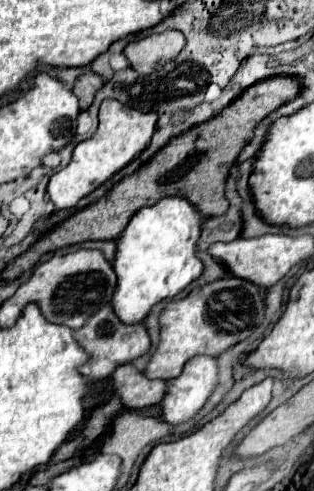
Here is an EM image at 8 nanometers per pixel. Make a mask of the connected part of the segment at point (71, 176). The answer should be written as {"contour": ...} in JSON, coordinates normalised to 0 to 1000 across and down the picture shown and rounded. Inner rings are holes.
{"contour":[[[334,202],[322,210],[315,263],[303,267],[303,275],[258,287],[239,299],[220,336],[201,340],[194,348],[182,348],[156,365],[150,393],[156,393],[156,405],[175,422],[175,430],[194,430],[207,422],[239,422],[271,397],[283,397],[290,389],[322,381],[347,360],[360,360],[404,332],[436,324],[475,299],[481,275],[494,267],[494,251],[500,251],[494,226],[449,230],[449,226],[404,218],[366,202]]]}

